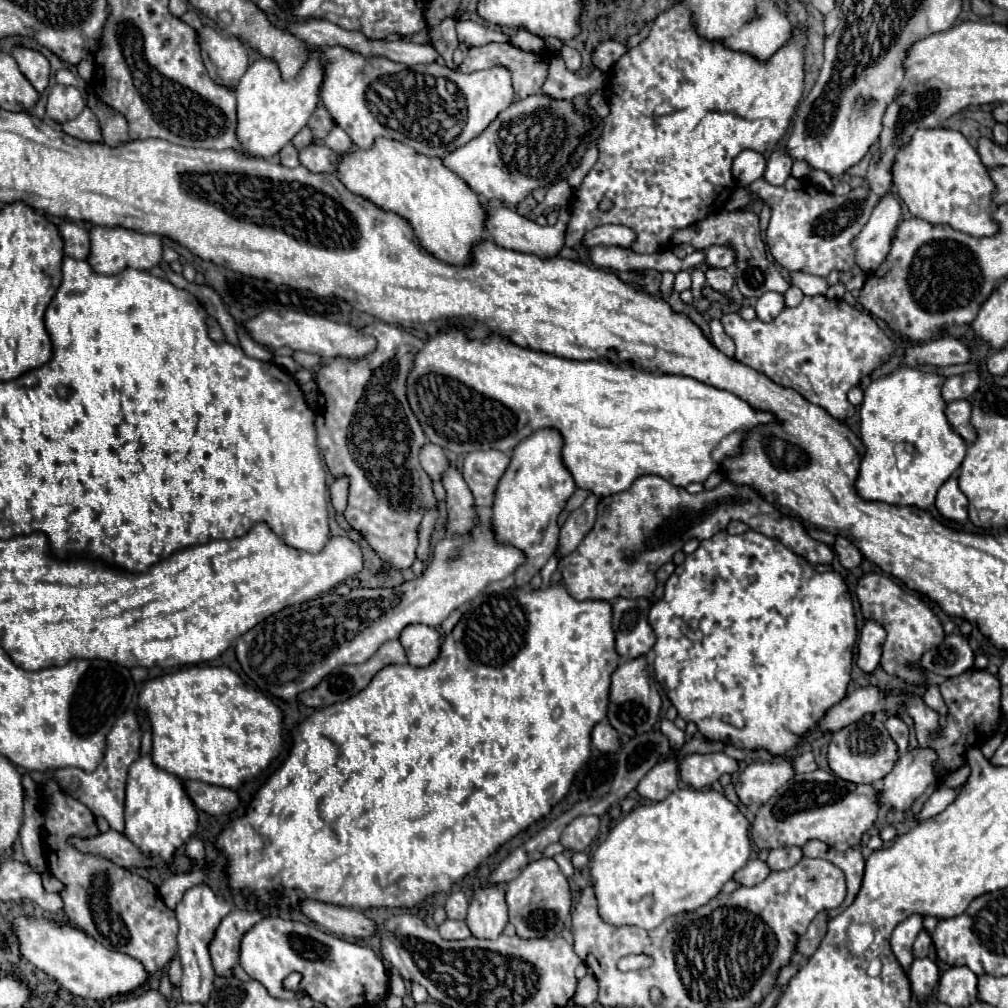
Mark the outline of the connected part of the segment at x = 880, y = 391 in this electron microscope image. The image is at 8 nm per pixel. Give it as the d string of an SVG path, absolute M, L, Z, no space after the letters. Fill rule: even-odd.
M899 366L893 374L869 384L861 406L861 442L865 454L855 480L855 490L863 500L883 500L893 506L929 510L935 504L939 486L959 470L967 444L961 436L953 434L945 418L945 402L939 392L943 380L939 374L923 374L917 368ZM897 442L915 446L915 454L905 470L897 468Z

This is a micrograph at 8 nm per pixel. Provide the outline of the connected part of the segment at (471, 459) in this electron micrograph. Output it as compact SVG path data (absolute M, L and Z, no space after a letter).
M499 450L471 452L463 462L463 478L475 496L477 506L491 506L499 478L509 466L509 456Z

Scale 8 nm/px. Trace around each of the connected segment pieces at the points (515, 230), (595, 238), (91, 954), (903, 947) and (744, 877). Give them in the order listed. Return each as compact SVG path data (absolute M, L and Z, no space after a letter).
M497 206L497 208L491 208L491 218L487 222L487 230L497 246L507 246L509 250L519 250L523 254L539 254L539 258L555 258L561 254L561 250L565 246L565 232L570 218L569 210L561 208L555 226L539 226L537 222L533 222L505 206Z
M607 224L607 226L597 226L591 232L587 232L587 236L583 238L583 244L593 248L599 244L605 246L631 246L631 242L635 240L635 232L627 226L615 226L615 224Z
M17 918L15 932L21 942L23 958L27 958L31 964L35 964L51 978L57 978L57 982L63 988L67 988L73 996L103 1002L107 998L139 990L149 978L141 962L135 962L135 958L123 952L113 952L103 948L97 940L93 940L91 936L69 924L57 924L43 918L41 920Z
M909 916L905 922L901 922L893 936L891 936L891 950L897 958L897 962L901 964L901 968L907 972L911 962L913 962L913 954L911 954L911 948L913 948L913 942L917 938L917 934L921 932L921 922L923 918L921 916Z
M749 860L741 870L735 872L733 880L735 880L739 886L757 886L757 884L763 882L769 874L771 874L771 870L767 868L765 862L761 862L761 860Z

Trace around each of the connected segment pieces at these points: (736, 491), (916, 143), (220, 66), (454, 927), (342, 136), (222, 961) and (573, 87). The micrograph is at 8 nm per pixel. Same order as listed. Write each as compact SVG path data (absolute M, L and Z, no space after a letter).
M647 474L637 478L629 490L599 500L595 526L577 546L575 556L569 554L559 564L565 588L575 600L613 602L617 598L651 598L657 588L655 572L689 538L711 538L725 530L731 520L743 520L755 532L779 540L811 564L833 562L833 550L827 544L813 540L799 520L783 516L749 486L735 486L723 480L715 490L689 494L665 478Z
M917 128L909 142L899 146L891 166L893 184L909 212L931 224L949 224L971 236L991 236L997 232L993 220L993 182L969 140L949 128Z
M203 26L199 30L199 46L217 66L217 74L223 80L223 86L233 90L249 66L249 56L243 42Z
M445 920L441 926L439 926L439 934L445 938L445 940L463 940L463 938L469 938L471 936L471 930L465 922L455 922L455 920Z
M335 126L325 140L315 140L313 144L325 144L325 146L329 146L331 150L335 150L335 152L341 154L341 156L349 154L349 150L351 150L351 146L353 146L351 138L349 138L339 126Z
M233 910L231 914L227 914L221 920L221 924L215 932L215 938L209 946L217 976L225 976L225 978L233 976L233 968L239 966L239 942L243 938L243 934L247 930L251 930L251 926L255 926L255 922L261 920L261 918L257 918L257 912L263 912L263 910L255 910L255 912Z
M555 54L549 62L549 76L543 84L543 94L547 94L549 98L557 98L557 100L573 100L579 94L587 94L587 92L595 92L605 88L604 73L599 69L586 78L579 78L577 74L569 72L565 68L565 62L559 54Z

